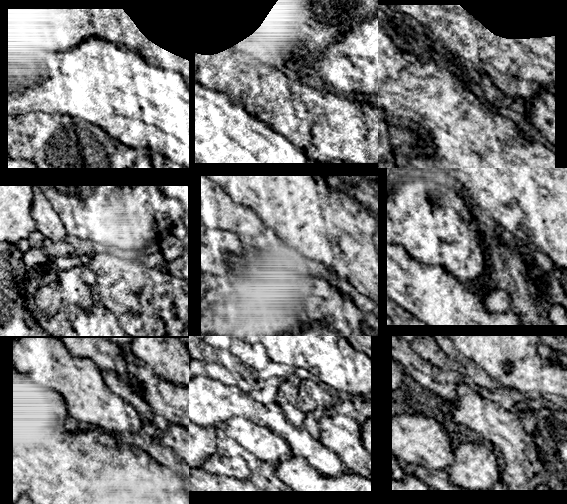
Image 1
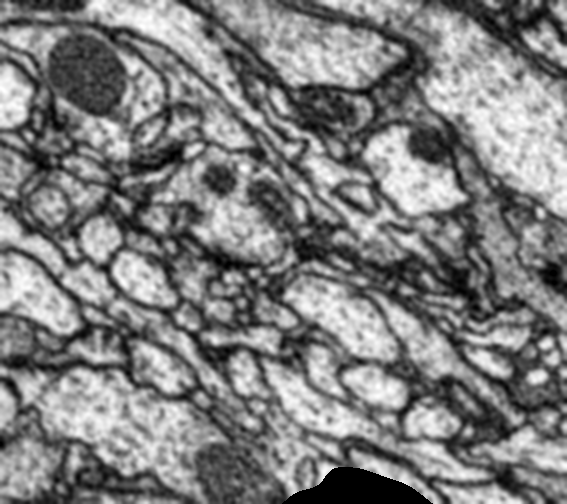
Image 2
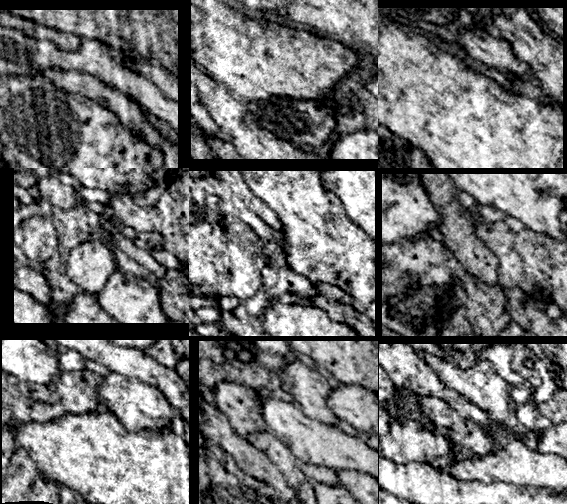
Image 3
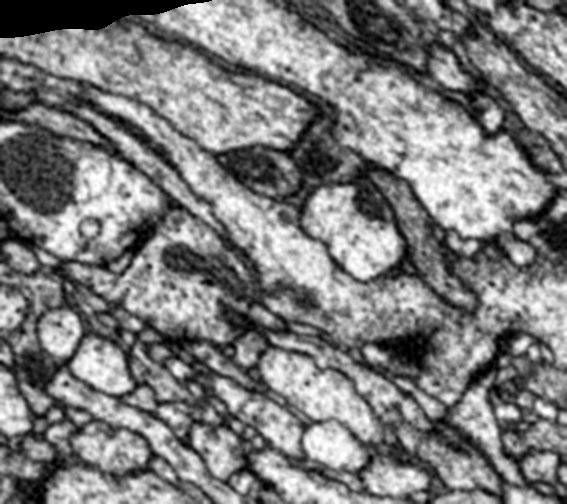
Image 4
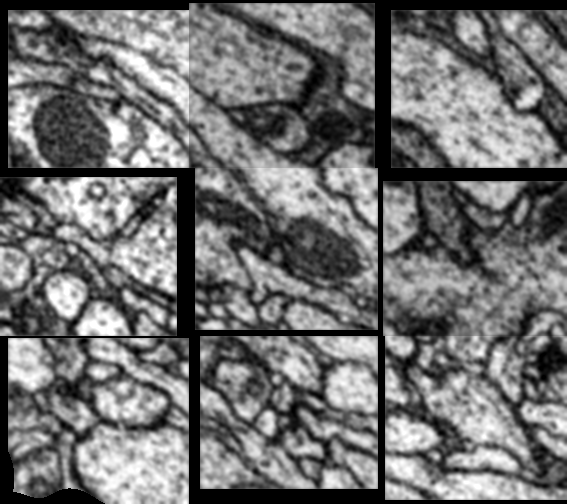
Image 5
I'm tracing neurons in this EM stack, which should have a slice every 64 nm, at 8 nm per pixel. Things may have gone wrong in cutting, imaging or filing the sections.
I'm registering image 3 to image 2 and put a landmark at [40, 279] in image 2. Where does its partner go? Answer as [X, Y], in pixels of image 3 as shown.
[33, 311]

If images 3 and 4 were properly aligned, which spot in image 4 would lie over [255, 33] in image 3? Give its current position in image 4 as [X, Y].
[229, 91]

